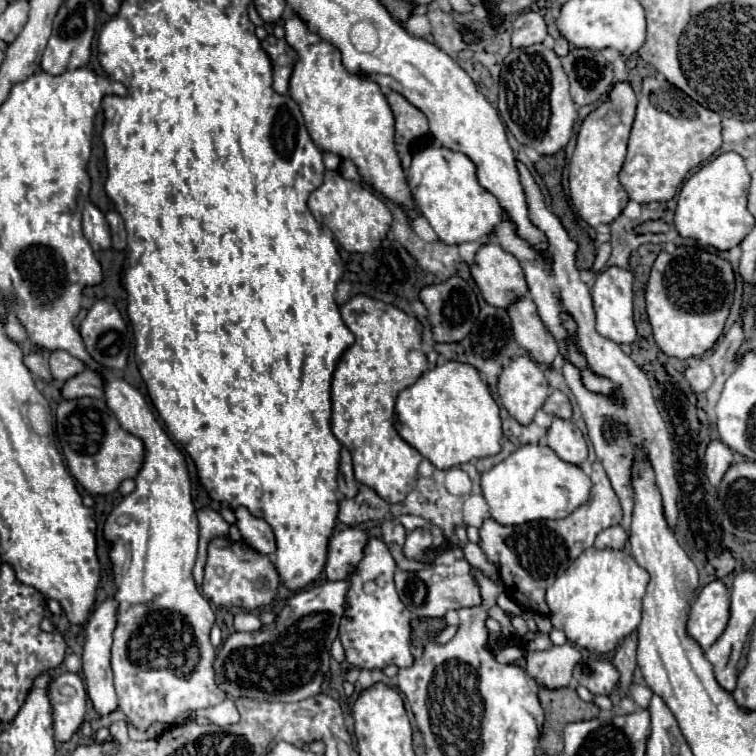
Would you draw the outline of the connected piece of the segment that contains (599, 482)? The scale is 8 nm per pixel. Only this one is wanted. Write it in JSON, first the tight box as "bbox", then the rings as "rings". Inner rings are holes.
{"bbox":[479,461,621,615],"rings":[[[599,461],[593,463],[591,483],[591,499],[587,505],[577,507],[563,519],[541,519],[523,525],[501,525],[495,519],[485,519],[479,529],[479,547],[483,549],[487,561],[499,569],[507,595],[533,613],[549,615],[549,607],[545,603],[547,587],[553,585],[557,575],[563,573],[569,563],[581,555],[581,551],[593,547],[599,531],[621,523],[619,499]]]}

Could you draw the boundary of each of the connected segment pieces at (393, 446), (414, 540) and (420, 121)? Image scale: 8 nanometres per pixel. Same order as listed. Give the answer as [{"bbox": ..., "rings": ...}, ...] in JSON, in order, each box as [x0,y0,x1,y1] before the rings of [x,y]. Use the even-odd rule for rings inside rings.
[{"bbox":[331,295,427,503],"rings":[[[357,295],[341,307],[341,317],[349,331],[355,335],[355,343],[341,357],[331,383],[333,401],[333,431],[341,445],[351,451],[355,479],[371,487],[387,503],[401,503],[407,497],[409,485],[417,479],[417,467],[421,463],[421,453],[405,443],[393,427],[393,405],[401,389],[413,385],[427,371],[427,357],[421,351],[421,323],[407,315],[405,311],[387,305],[383,301]]]},{"bbox":[403,529,433,559],"rings":[[[415,529],[407,535],[407,541],[403,545],[403,555],[407,559],[415,559],[419,553],[429,549],[431,543],[433,543],[433,537],[431,537],[429,529]]]},{"bbox":[387,91,429,145],"rings":[[[393,91],[387,101],[395,115],[395,141],[399,145],[409,145],[411,141],[429,133],[427,117],[417,107],[413,107],[403,95]]]}]

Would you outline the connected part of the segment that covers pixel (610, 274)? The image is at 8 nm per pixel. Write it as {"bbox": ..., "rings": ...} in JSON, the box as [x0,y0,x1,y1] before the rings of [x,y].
{"bbox":[591,267,637,345],"rings":[[[609,267],[599,275],[591,293],[597,313],[597,331],[619,345],[637,341],[637,329],[633,323],[633,273],[627,269]]]}

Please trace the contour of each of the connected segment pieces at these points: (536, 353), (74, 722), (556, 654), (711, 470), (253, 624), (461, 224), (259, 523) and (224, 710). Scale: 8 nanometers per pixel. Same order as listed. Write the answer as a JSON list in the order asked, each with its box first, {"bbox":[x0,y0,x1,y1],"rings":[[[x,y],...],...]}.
[{"bbox":[507,297,559,367],"rings":[[[531,297],[519,299],[507,311],[511,317],[511,327],[513,327],[515,341],[519,343],[519,347],[525,349],[531,355],[531,359],[535,359],[537,363],[551,367],[553,359],[559,353],[557,343],[547,333],[545,325],[541,323],[541,317]]]},{"bbox":[49,673,87,741],"rings":[[[63,673],[51,681],[49,697],[53,703],[55,739],[69,741],[81,727],[87,711],[87,691],[77,673]]]},{"bbox":[527,643,581,689],"rings":[[[569,643],[553,645],[551,649],[527,655],[527,673],[547,689],[567,687],[571,683],[571,671],[579,659],[581,653],[577,647]]]},{"bbox":[705,441,733,487],"rings":[[[709,441],[707,453],[705,453],[705,461],[707,461],[709,483],[713,487],[717,487],[717,483],[721,481],[721,477],[725,475],[729,465],[733,463],[733,451],[721,441]]]},{"bbox":[233,613,261,631],"rings":[[[237,613],[235,617],[233,617],[233,627],[235,627],[235,631],[257,631],[257,629],[261,629],[261,621],[259,621],[259,617],[255,617],[253,613]]]},{"bbox":[407,147,501,243],"rings":[[[427,147],[413,155],[407,181],[421,215],[431,223],[443,243],[467,243],[487,237],[501,221],[501,205],[495,195],[477,181],[477,167],[465,155],[445,147]]]},{"bbox":[233,507,275,553],"rings":[[[237,507],[233,509],[235,517],[237,517],[237,527],[243,535],[243,539],[257,551],[261,553],[275,553],[275,537],[273,531],[269,527],[269,523],[261,517],[253,517],[245,507]]]},{"bbox":[201,699,239,727],"rings":[[[225,699],[225,701],[221,701],[219,705],[213,705],[213,707],[209,707],[209,709],[203,709],[201,715],[207,717],[211,723],[221,725],[221,727],[233,725],[233,723],[237,723],[237,719],[239,719],[239,713],[237,713],[237,709],[235,709],[233,699]]]}]

